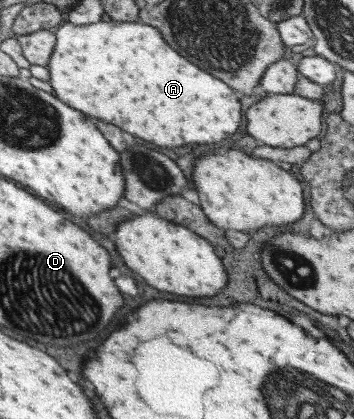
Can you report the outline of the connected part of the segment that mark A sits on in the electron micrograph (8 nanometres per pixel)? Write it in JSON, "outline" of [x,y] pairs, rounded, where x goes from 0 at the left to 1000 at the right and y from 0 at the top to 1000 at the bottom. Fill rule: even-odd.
{"outline":[[[398,50],[387,53],[282,53],[266,57],[246,57],[234,62],[178,55],[161,62],[155,72],[158,107],[144,131],[136,165],[141,172],[141,198],[150,208],[150,224],[181,243],[195,248],[201,258],[234,267],[240,277],[257,277],[257,282],[274,282],[274,286],[291,286],[291,291],[308,291],[319,301],[336,301],[342,310],[387,325],[387,329],[404,329],[415,339],[432,339],[444,348],[472,348],[472,353],[494,353],[494,348],[517,348],[517,344],[596,344],[596,339],[624,339],[636,334],[647,320],[664,320],[669,305],[681,301],[681,243],[675,234],[664,229],[664,215],[653,215],[636,196],[602,186],[596,177],[585,172],[568,172],[568,162],[545,158],[540,148],[528,148],[517,134],[506,134],[500,124],[489,124],[489,115],[477,115],[477,105],[466,105],[466,93],[444,69],[401,57]]]}

